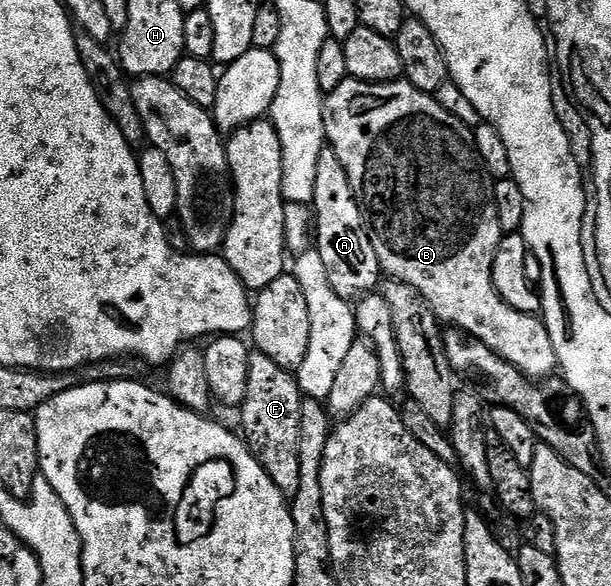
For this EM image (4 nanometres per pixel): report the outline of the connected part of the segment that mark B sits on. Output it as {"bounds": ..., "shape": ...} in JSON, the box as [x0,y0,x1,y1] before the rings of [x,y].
{"bounds":[325,76,559,380],"shape":[[[349,76],[337,89],[326,95],[325,114],[327,117],[327,140],[330,149],[334,150],[341,160],[352,186],[355,187],[362,205],[365,207],[370,229],[373,231],[374,237],[378,239],[375,243],[375,250],[379,254],[379,265],[382,273],[388,279],[404,282],[413,288],[417,288],[417,292],[421,292],[421,296],[435,310],[440,323],[456,330],[469,332],[477,340],[481,340],[481,344],[493,348],[493,352],[497,352],[497,356],[509,360],[509,364],[513,364],[528,378],[542,380],[552,377],[556,373],[559,360],[553,346],[552,331],[549,329],[548,323],[546,326],[541,320],[542,317],[517,312],[517,308],[505,304],[505,300],[499,294],[499,287],[495,284],[495,264],[499,256],[499,247],[502,246],[505,235],[499,219],[499,209],[495,203],[495,188],[492,179],[489,177],[483,160],[479,157],[479,150],[475,146],[474,129],[461,120],[457,120],[457,116],[445,112],[445,108],[441,108],[438,97],[421,92],[413,83],[406,80],[363,82],[359,78]]]}

